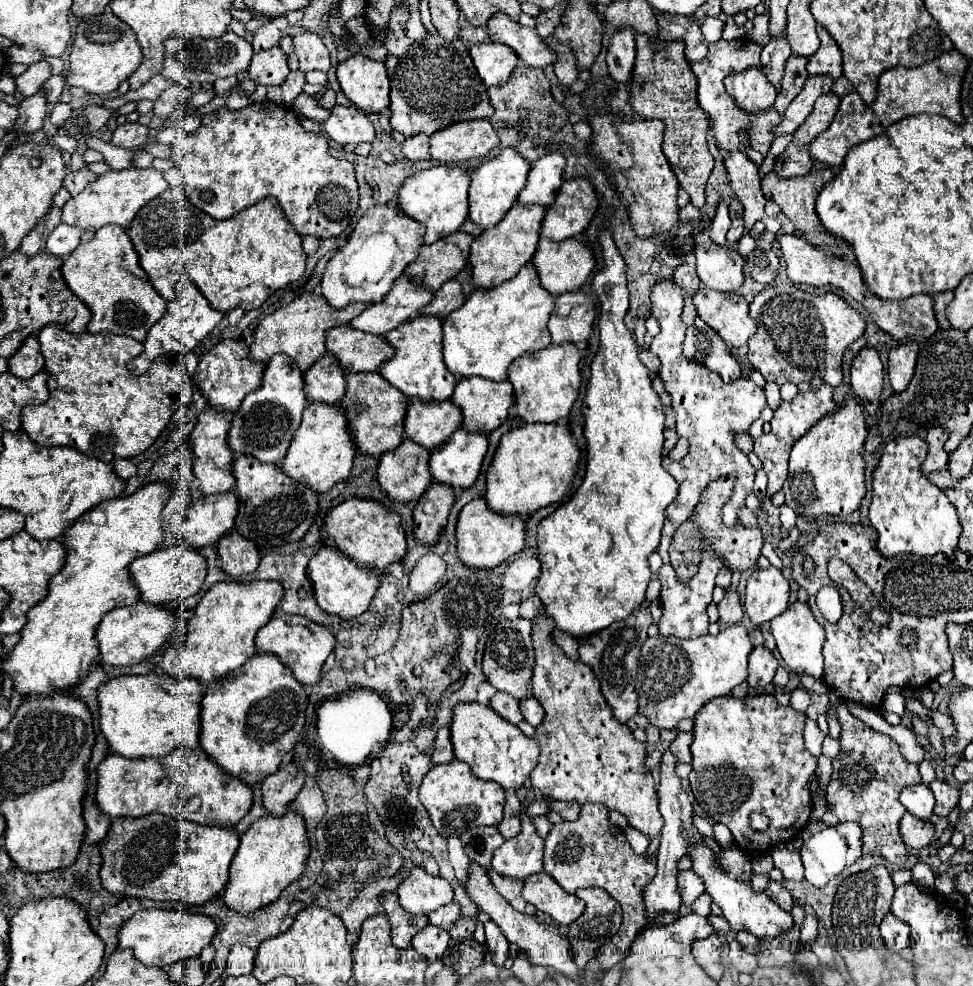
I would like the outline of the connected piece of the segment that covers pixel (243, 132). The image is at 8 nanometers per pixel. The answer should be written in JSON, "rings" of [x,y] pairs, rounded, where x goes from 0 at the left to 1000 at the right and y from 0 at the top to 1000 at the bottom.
{"rings":[[[272,101],[272,103],[270,103],[270,113],[266,111],[265,114],[263,114],[261,110],[259,111],[258,108],[244,113],[225,110],[225,112],[217,114],[217,116],[211,116],[209,122],[207,122],[207,128],[205,128],[200,134],[192,136],[192,140],[182,140],[182,142],[176,146],[176,150],[178,150],[176,162],[180,164],[180,169],[188,176],[188,183],[190,183],[190,187],[188,187],[190,199],[194,201],[194,205],[196,205],[198,209],[202,209],[205,213],[213,215],[217,221],[223,221],[223,223],[233,223],[233,221],[242,219],[244,215],[248,215],[250,211],[260,209],[262,205],[266,205],[266,203],[270,203],[270,201],[274,201],[274,199],[283,199],[283,201],[287,203],[287,207],[289,207],[289,211],[291,211],[295,223],[303,229],[303,233],[305,233],[309,239],[320,237],[320,239],[324,239],[324,241],[346,241],[346,239],[357,231],[357,227],[361,225],[361,221],[363,221],[363,217],[367,215],[367,209],[369,209],[369,195],[367,195],[367,183],[365,183],[363,166],[357,164],[357,162],[346,162],[346,160],[342,160],[342,158],[338,156],[336,140],[334,140],[332,136],[328,136],[328,134],[316,134],[316,132],[311,132],[311,128],[307,126],[303,114],[301,114],[297,108],[289,108],[289,105],[283,105],[283,103]]]}

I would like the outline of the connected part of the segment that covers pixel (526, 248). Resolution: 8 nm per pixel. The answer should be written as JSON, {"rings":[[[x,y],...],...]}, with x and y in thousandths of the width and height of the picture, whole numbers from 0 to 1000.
{"rings":[[[529,205],[529,211],[525,211],[525,215],[521,215],[521,219],[509,231],[501,231],[494,239],[490,239],[484,247],[484,260],[482,260],[486,276],[484,286],[492,292],[507,292],[519,284],[525,284],[535,270],[544,268],[546,260],[552,254],[554,233],[560,215],[562,215],[560,209],[538,209]]]}

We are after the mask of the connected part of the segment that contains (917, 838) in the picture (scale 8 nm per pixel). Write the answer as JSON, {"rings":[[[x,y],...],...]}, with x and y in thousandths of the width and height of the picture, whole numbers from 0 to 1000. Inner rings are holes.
{"rings":[[[930,826],[926,830],[924,844],[926,844],[928,856],[932,860],[940,860],[940,862],[947,862],[949,858],[953,858],[961,848],[961,840],[957,834],[949,834],[936,826]]]}

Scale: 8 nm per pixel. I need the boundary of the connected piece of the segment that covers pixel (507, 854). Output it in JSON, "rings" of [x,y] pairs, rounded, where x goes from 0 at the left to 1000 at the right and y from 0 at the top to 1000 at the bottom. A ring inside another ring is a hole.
{"rings":[[[535,822],[535,844],[531,850],[519,852],[519,856],[509,862],[505,880],[517,884],[517,888],[542,890],[558,882],[558,850],[552,846],[542,822]]]}

